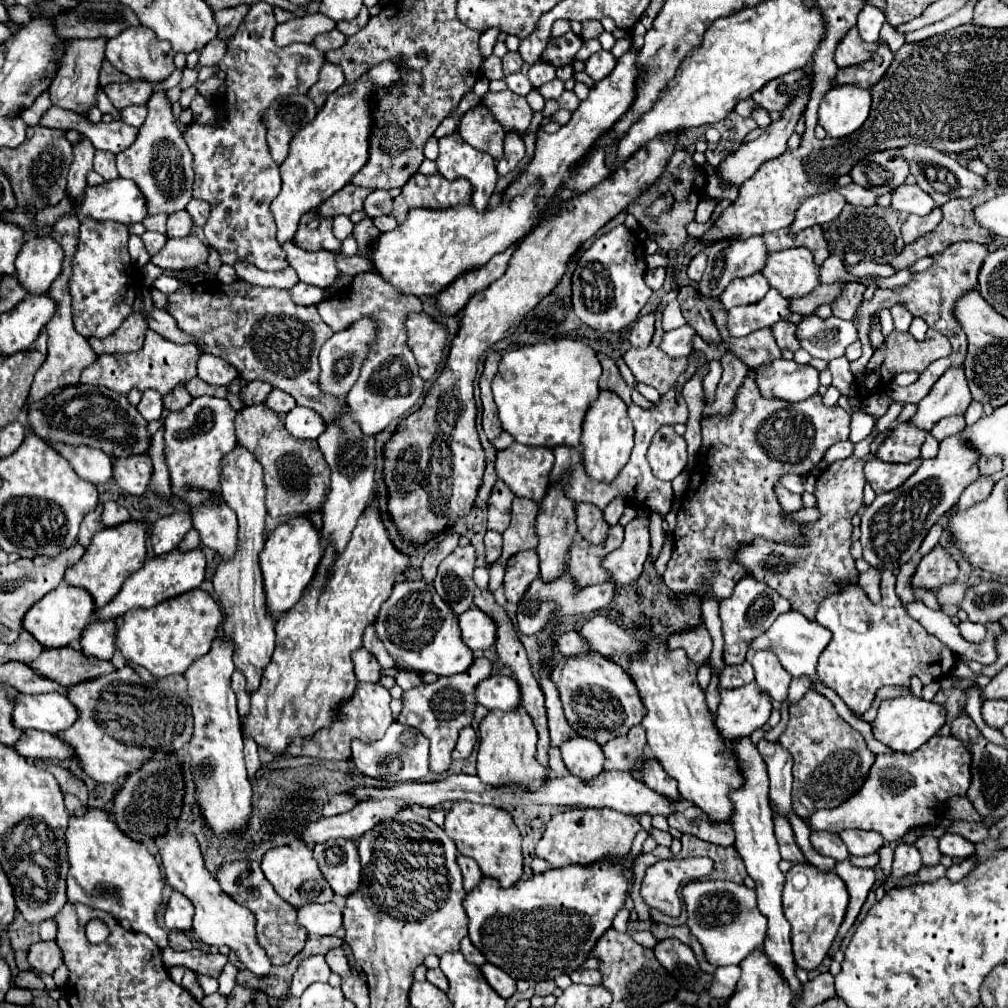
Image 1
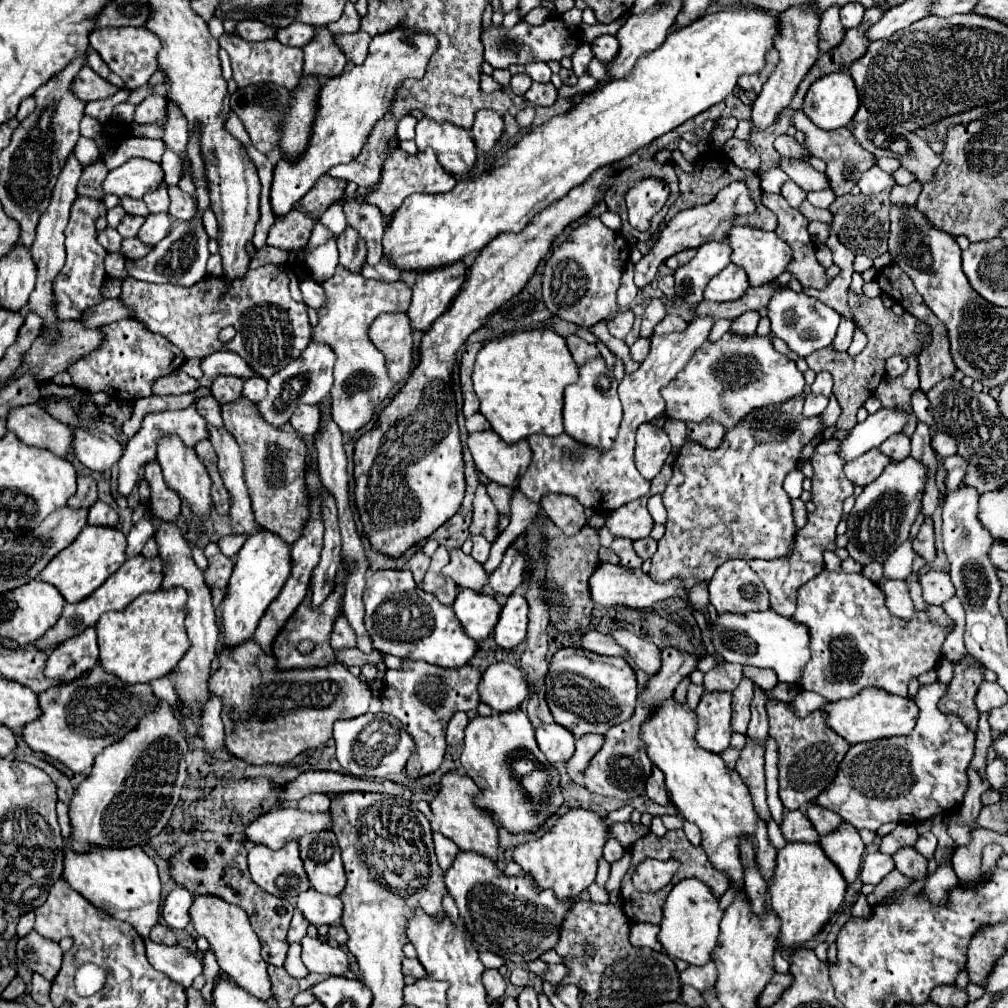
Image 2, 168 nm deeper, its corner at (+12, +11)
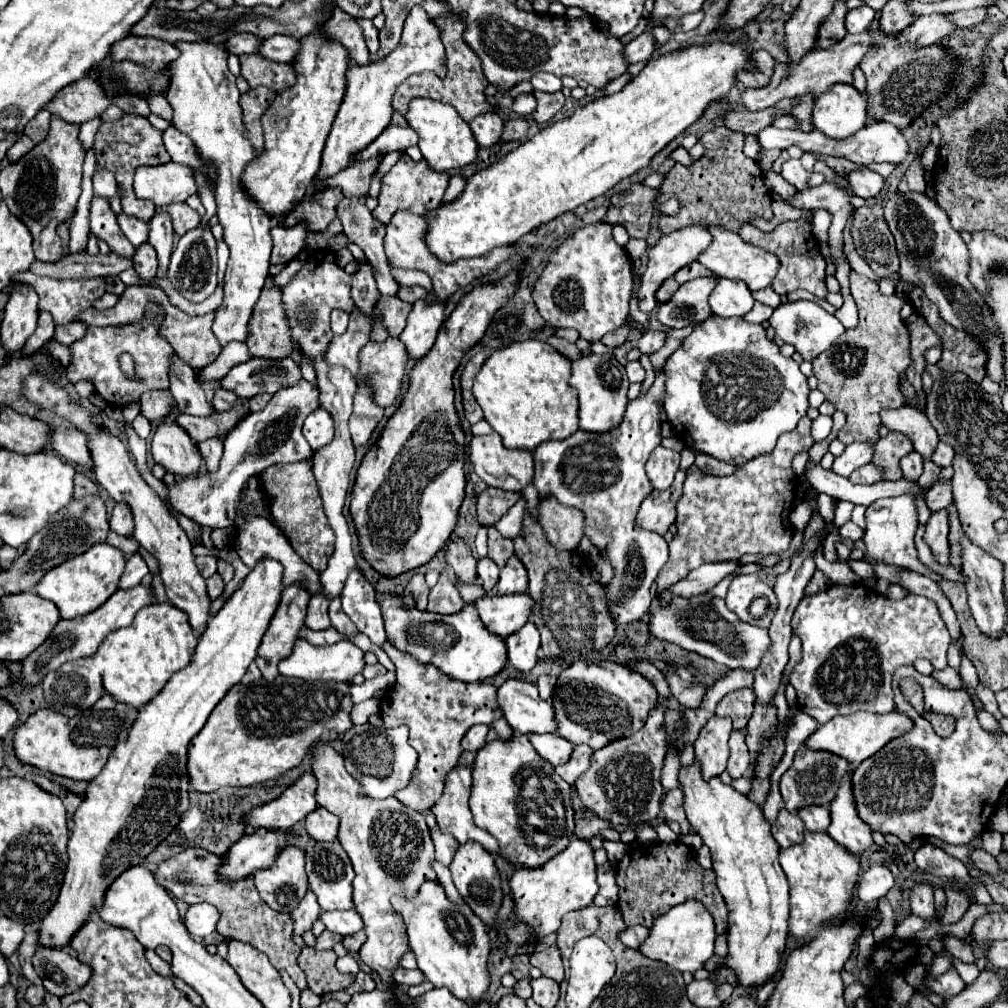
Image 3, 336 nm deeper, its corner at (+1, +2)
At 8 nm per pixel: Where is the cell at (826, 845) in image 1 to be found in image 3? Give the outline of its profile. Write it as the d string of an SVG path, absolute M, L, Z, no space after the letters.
M781 809L775 825L771 827L775 841L781 845L781 849L787 849L791 845L797 845L803 841L805 825L797 813L791 813L787 809Z

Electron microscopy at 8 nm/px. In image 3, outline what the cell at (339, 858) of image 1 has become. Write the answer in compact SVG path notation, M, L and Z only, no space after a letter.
M339 841L331 843L315 843L311 851L307 851L307 865L305 865L309 885L313 893L319 899L319 905L323 911L333 911L333 909L353 909L353 887L351 881L355 877L351 861L341 847Z

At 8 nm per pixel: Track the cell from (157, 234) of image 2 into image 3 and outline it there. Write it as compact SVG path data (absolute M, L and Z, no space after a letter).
M143 243L143 245L135 251L133 261L135 261L135 271L137 271L139 277L141 277L141 285L147 285L147 283L155 277L157 265L159 265L155 247L153 247L151 243Z

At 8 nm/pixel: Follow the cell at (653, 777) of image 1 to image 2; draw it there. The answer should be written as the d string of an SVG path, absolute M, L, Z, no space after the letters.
M654 768L652 776L650 776L648 782L646 782L646 796L648 796L652 802L656 802L656 804L662 804L662 806L668 806L668 804L670 804L668 792L666 792L666 788L664 788L664 774L662 774L658 768Z

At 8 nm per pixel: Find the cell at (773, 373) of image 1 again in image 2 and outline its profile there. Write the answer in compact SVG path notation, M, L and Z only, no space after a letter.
M726 332L718 342L706 340L660 394L664 396L664 414L668 418L696 424L712 420L730 430L754 410L782 404L788 398L800 396L802 390L804 374L788 356L774 350L772 338Z

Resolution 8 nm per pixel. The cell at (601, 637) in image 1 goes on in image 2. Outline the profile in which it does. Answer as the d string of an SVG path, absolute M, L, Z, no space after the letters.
M618 630L612 634L614 640L628 650L630 658L636 662L640 670L644 670L648 676L654 676L660 670L660 648L654 646L652 642L628 632L628 630Z

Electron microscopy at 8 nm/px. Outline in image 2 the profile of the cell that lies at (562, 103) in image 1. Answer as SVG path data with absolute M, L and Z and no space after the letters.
M532 82L532 86L526 92L526 100L532 102L535 106L552 106L556 102L556 98L558 98L558 92L556 92L552 82L548 82L548 84Z

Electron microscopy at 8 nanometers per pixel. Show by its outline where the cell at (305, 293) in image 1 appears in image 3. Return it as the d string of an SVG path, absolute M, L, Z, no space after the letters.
M333 309L331 311L331 329L335 335L343 333L347 329L347 323L349 323L349 315L341 309Z

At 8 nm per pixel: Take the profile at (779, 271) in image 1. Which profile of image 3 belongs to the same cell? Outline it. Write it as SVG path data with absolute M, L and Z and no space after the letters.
M709 227L709 229L713 235L713 243L711 243L711 247L705 249L705 253L699 255L699 259L697 259L699 263L703 263L707 269L711 269L717 277L745 281L751 291L759 291L759 289L765 289L771 285L771 281L775 279L775 275L779 271L779 257L775 253L755 247L755 245L743 241L737 233L731 233L727 229L717 229L717 227Z

